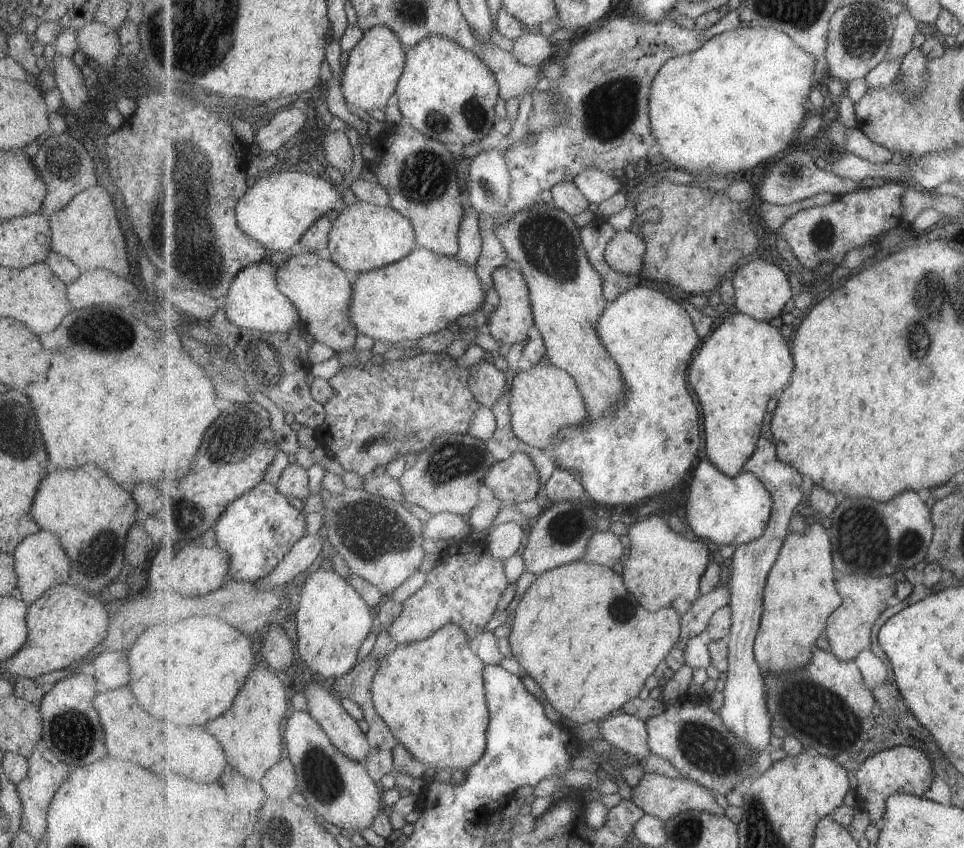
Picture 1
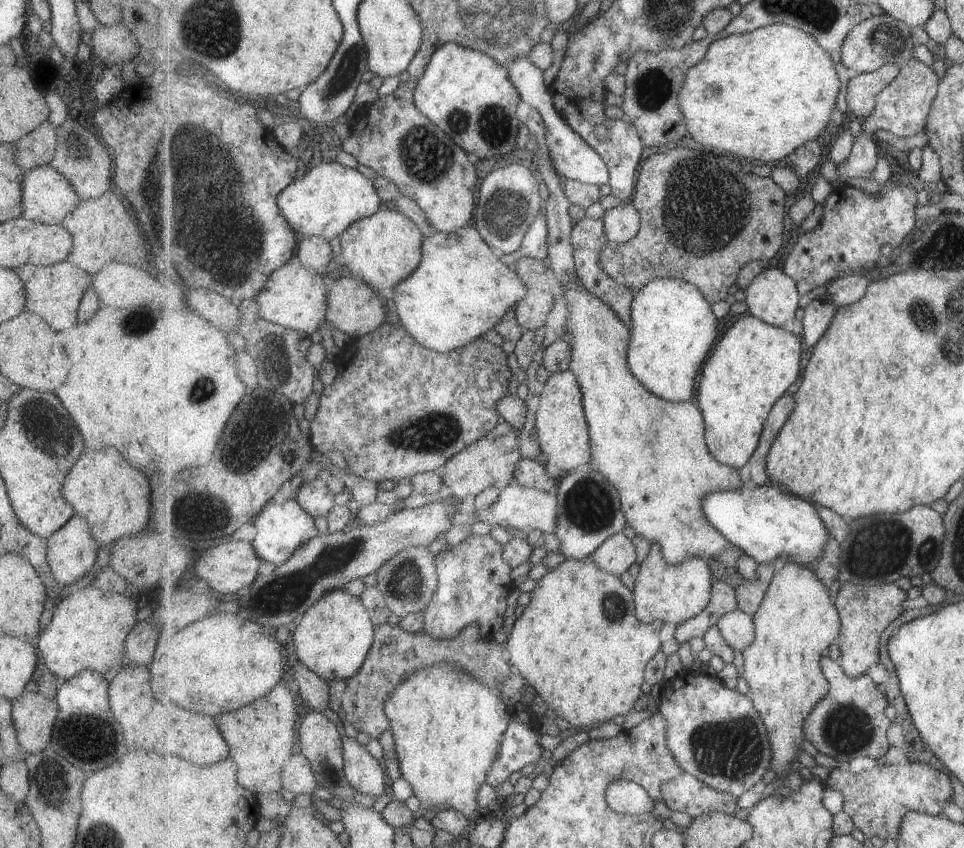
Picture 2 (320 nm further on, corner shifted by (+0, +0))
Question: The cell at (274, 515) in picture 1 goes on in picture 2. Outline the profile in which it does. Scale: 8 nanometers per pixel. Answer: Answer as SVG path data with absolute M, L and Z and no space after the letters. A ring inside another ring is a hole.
M285 500L269 503L255 518L253 524L257 534L252 541L258 555L267 562L281 566L287 562L309 539L314 539L321 532L318 529L316 518L306 511L298 500Z

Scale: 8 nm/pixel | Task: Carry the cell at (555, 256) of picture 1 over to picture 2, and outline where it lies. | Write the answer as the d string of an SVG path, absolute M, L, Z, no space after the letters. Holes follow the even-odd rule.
M578 280L577 283L563 285L563 301L567 305L568 318L566 330L571 333L570 343L572 346L571 366L570 369L578 376L579 384L582 386L584 407L586 408L587 420L590 422L590 437L592 444L592 459L589 467L597 472L600 472L616 489L619 489L619 494L622 496L622 509L625 513L628 524L636 531L636 534L644 537L650 544L659 543L663 549L666 561L672 565L682 565L689 559L694 557L703 557L707 560L709 557L722 564L724 567L731 567L736 570L741 562L741 556L745 553L742 548L733 544L711 521L707 518L703 508L703 499L711 493L717 491L734 491L735 489L744 486L739 474L738 468L731 465L719 462L710 451L706 441L706 422L702 409L693 400L673 402L665 400L663 397L657 396L651 392L631 370L628 363L628 355L630 354L630 328L617 316L617 313L605 304L603 300L590 294L584 287L583 283Z

